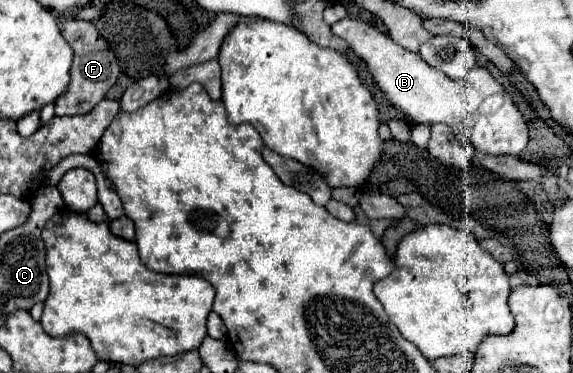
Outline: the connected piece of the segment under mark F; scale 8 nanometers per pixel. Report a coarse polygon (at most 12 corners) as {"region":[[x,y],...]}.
{"region":[[67,20],[75,58],[57,116],[87,114],[121,68],[93,22]]}

